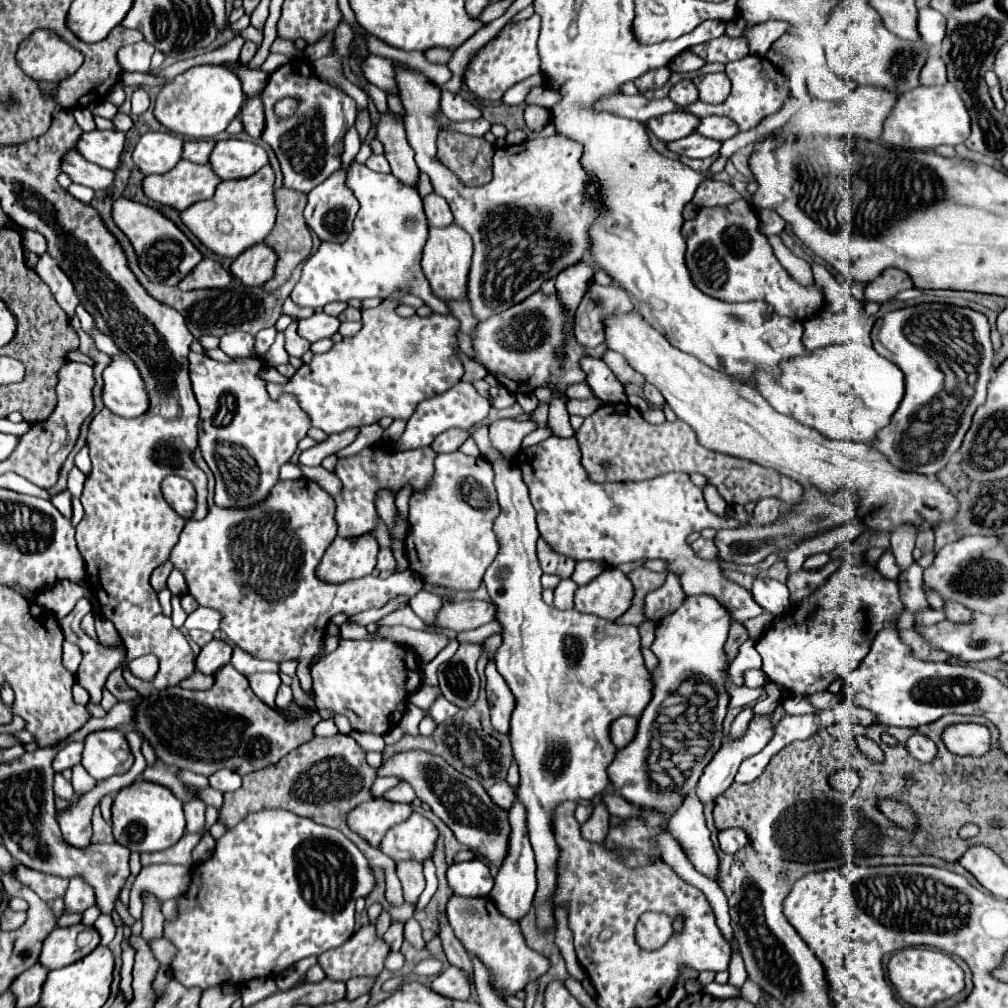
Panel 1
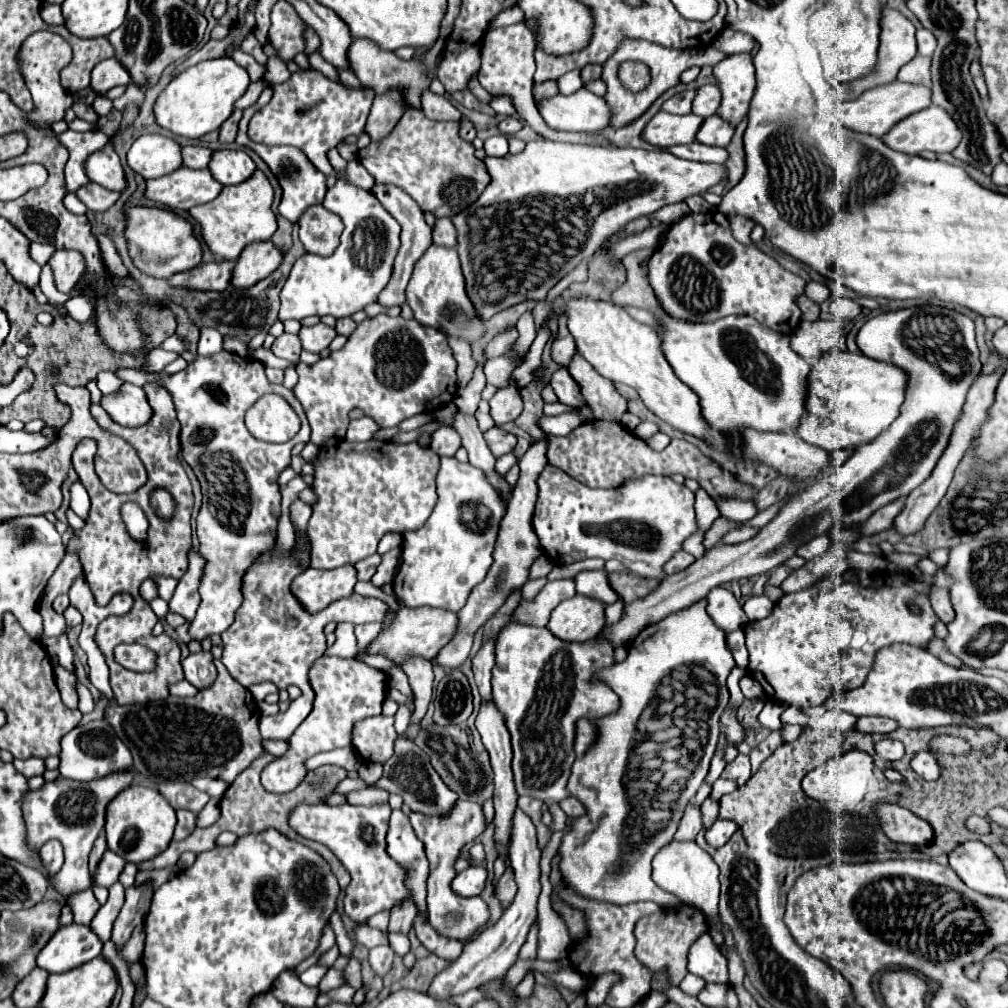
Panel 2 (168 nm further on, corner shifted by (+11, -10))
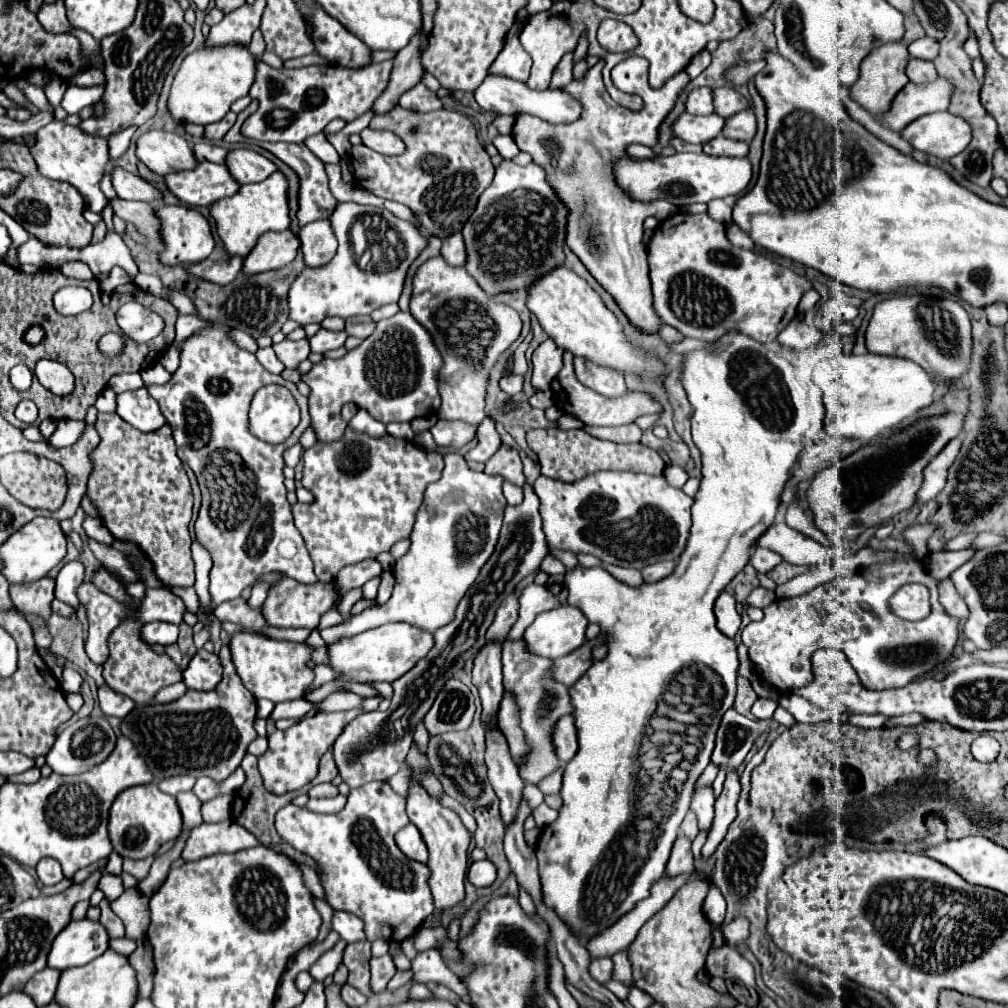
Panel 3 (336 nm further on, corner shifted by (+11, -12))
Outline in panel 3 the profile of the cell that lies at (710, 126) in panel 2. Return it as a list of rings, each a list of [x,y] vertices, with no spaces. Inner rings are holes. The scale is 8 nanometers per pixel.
[[[742,111],[740,115],[736,115],[736,117],[732,115],[730,119],[726,119],[726,127],[724,127],[722,135],[750,143],[756,135],[756,115],[754,115],[754,111]]]

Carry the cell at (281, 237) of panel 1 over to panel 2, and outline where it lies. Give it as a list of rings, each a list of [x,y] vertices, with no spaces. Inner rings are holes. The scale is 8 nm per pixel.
[[[276,215],[276,221],[278,221],[278,229],[272,235],[272,243],[286,255],[290,251],[290,247],[292,247],[292,227],[294,225],[282,215]]]

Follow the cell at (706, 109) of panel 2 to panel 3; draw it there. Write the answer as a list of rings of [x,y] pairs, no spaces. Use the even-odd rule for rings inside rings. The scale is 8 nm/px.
[[[734,87],[714,89],[714,97],[716,97],[716,113],[724,117],[732,117],[744,109],[752,109],[752,103]]]

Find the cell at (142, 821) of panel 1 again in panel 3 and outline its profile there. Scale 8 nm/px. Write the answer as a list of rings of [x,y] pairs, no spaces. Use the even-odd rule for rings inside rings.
[[[154,783],[136,785],[122,791],[110,809],[108,833],[114,851],[122,857],[130,859],[150,857],[160,849],[162,843],[174,841],[180,835],[180,831],[182,831],[182,815],[176,797],[162,793]]]

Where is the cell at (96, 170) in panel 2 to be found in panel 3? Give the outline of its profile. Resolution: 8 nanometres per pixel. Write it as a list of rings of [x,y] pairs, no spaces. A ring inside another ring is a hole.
[[[122,167],[112,169],[112,183],[120,199],[132,199],[132,201],[162,201],[164,195],[148,181],[144,181],[140,175],[128,173]]]

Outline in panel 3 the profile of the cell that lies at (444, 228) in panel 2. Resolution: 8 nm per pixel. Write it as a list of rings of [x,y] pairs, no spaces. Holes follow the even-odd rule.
[[[450,235],[442,243],[442,257],[452,267],[464,267],[466,265],[466,249],[464,249],[462,235]]]

